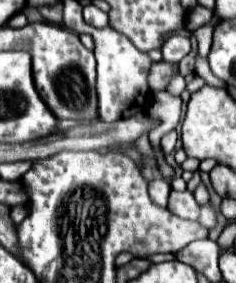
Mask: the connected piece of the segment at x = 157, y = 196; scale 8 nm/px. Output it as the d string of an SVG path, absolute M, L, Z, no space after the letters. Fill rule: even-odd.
M157 178L149 184L149 194L151 194L151 200L159 206L167 206L167 196L171 192L171 184L167 178Z

